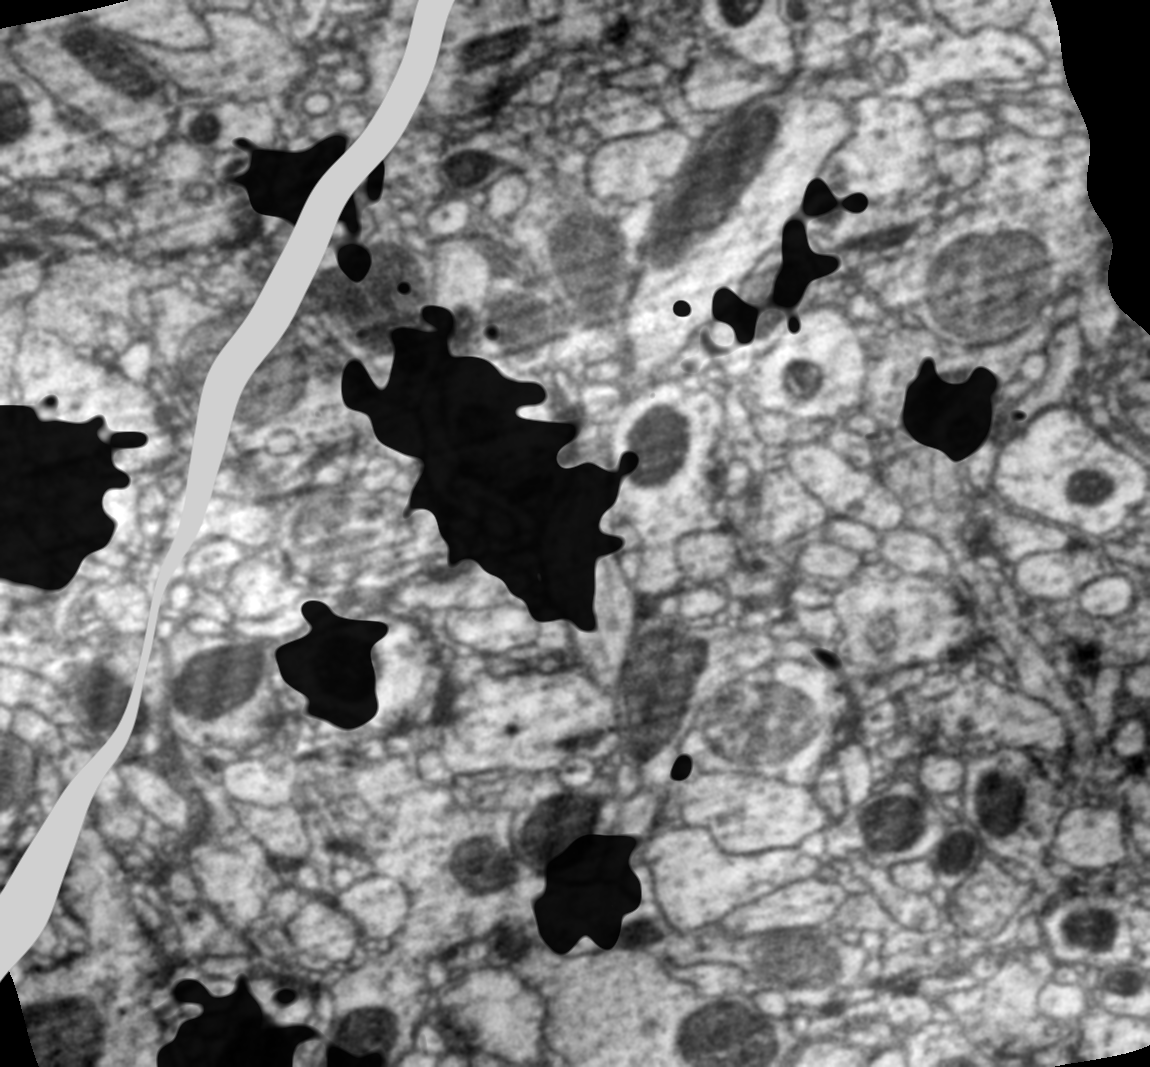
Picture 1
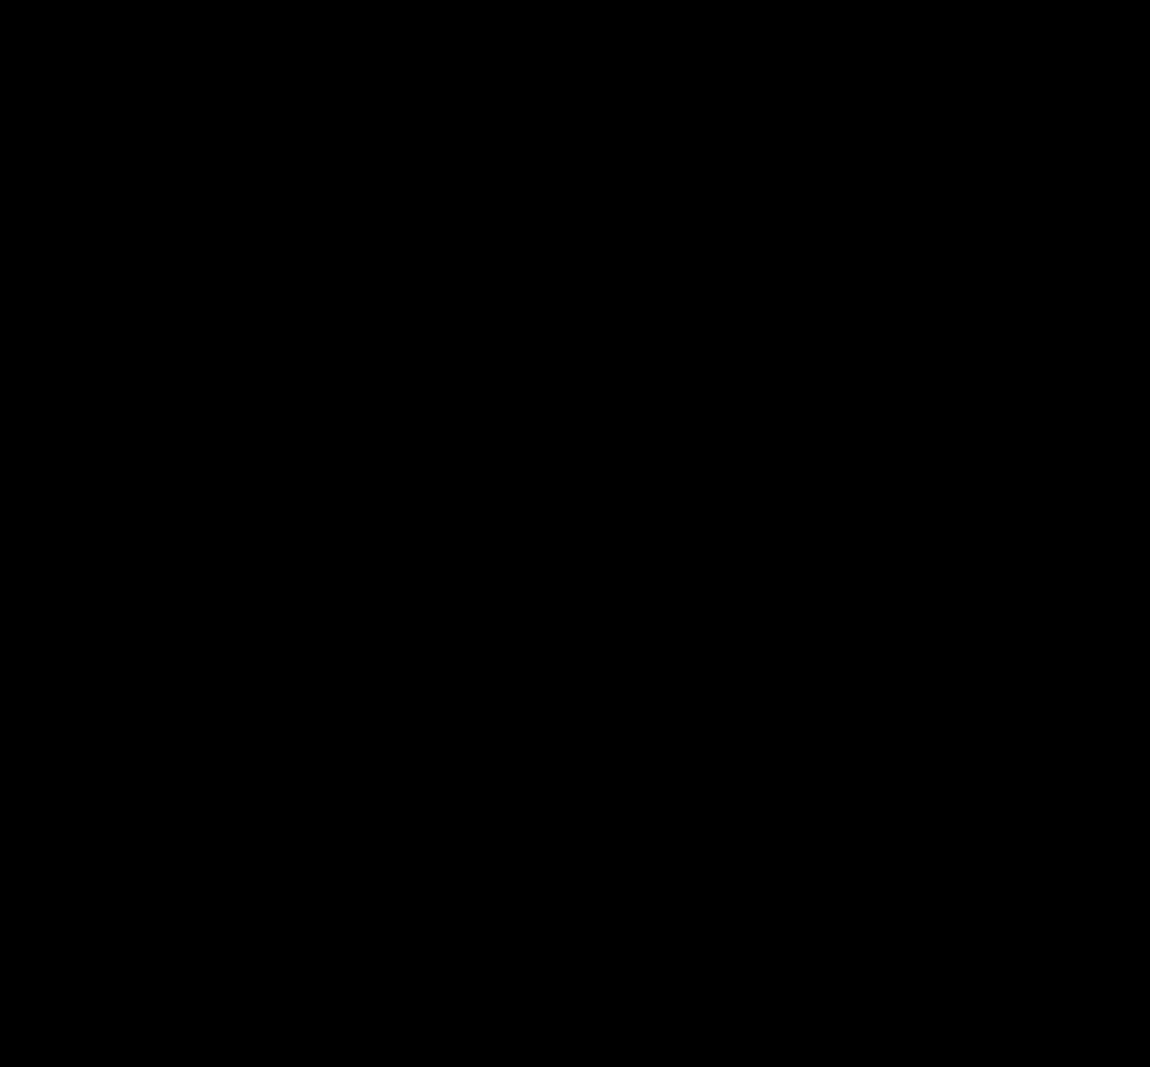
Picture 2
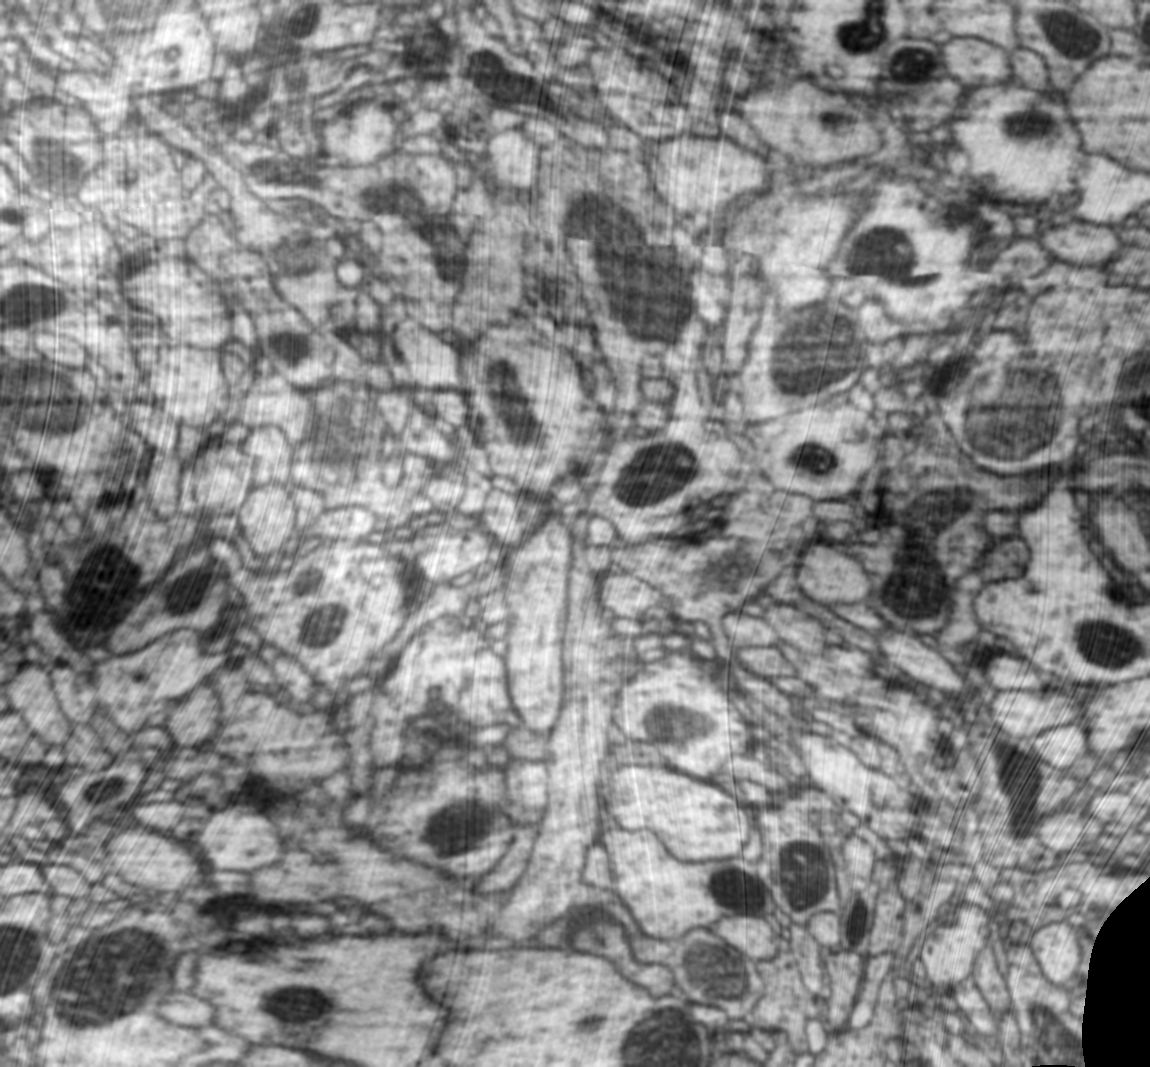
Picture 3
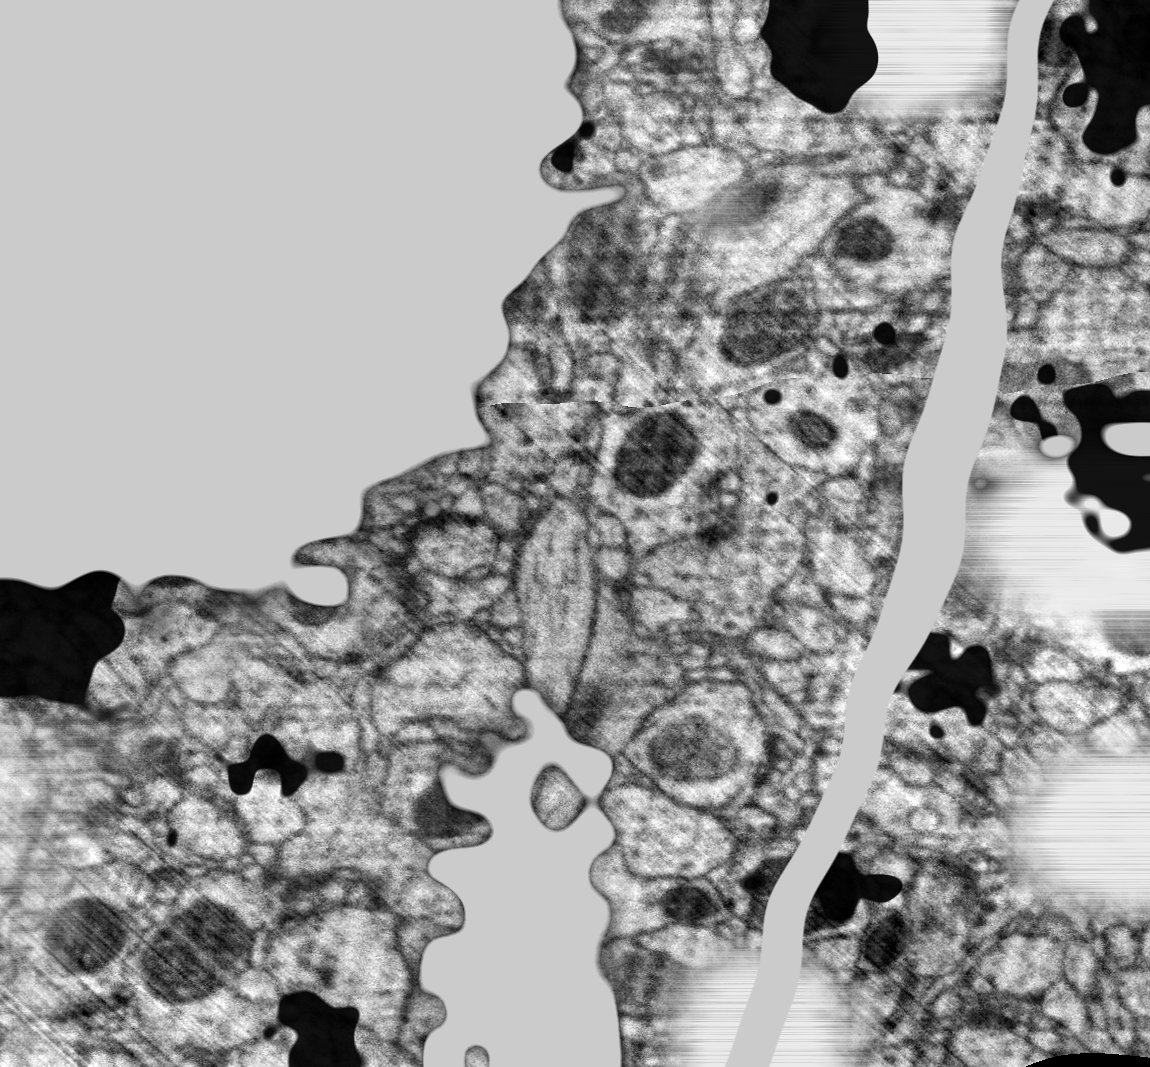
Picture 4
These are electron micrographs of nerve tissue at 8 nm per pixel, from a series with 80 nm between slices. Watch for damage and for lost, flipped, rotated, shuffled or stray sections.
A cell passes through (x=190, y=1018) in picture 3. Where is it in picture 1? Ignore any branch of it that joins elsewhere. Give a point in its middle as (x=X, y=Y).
(x=419, y=1066)

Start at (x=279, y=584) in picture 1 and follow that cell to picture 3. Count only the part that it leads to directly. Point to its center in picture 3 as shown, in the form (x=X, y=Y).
(x=268, y=515)

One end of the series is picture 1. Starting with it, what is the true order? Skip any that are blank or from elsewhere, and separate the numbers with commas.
1, 4, 3

